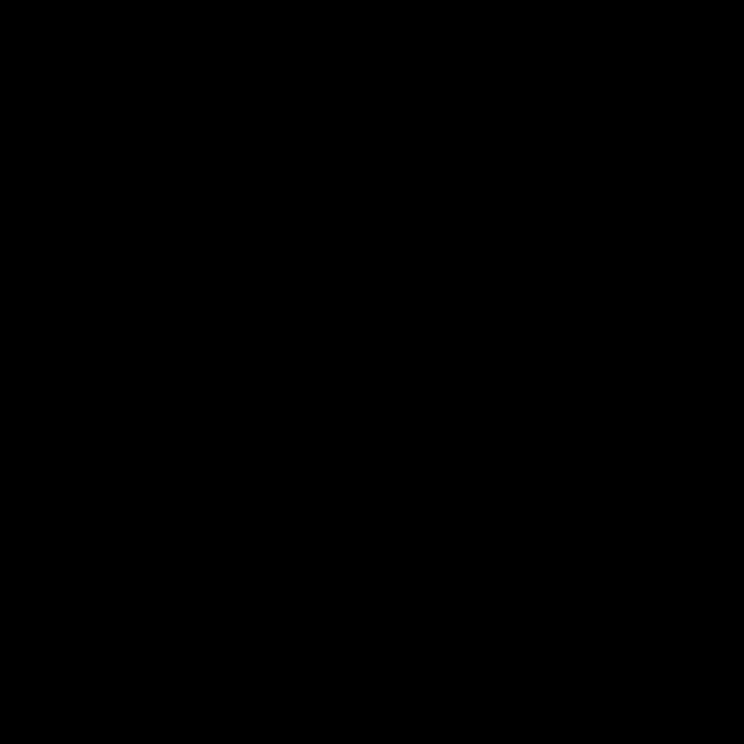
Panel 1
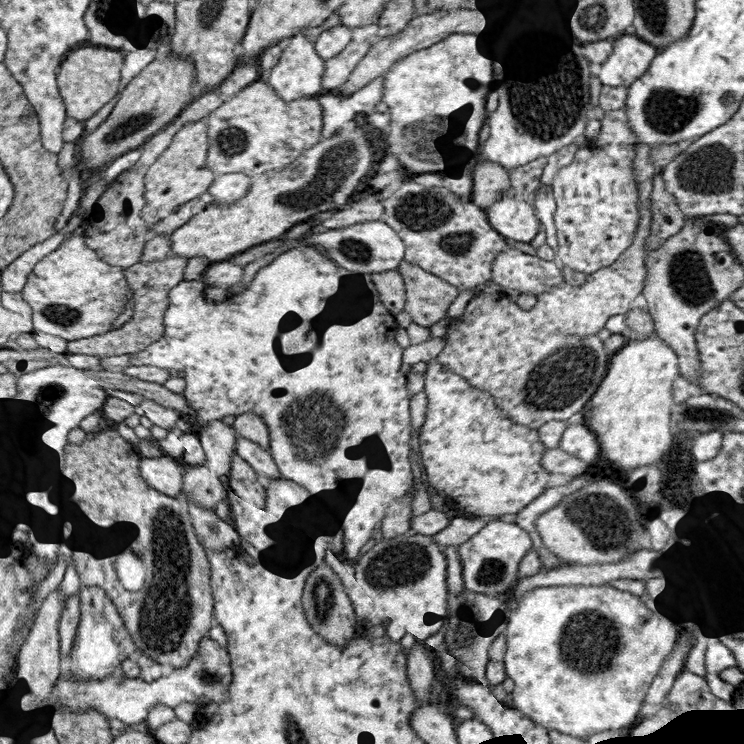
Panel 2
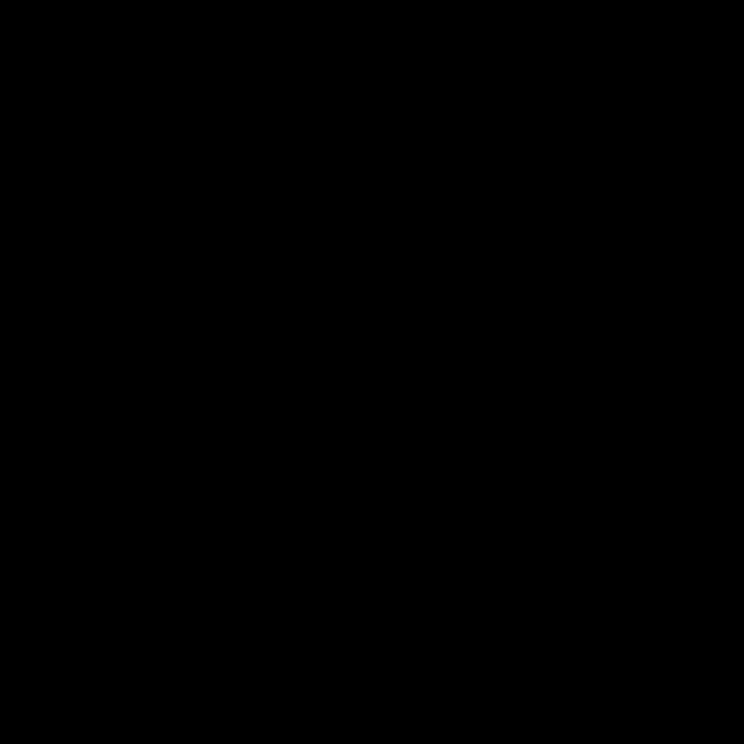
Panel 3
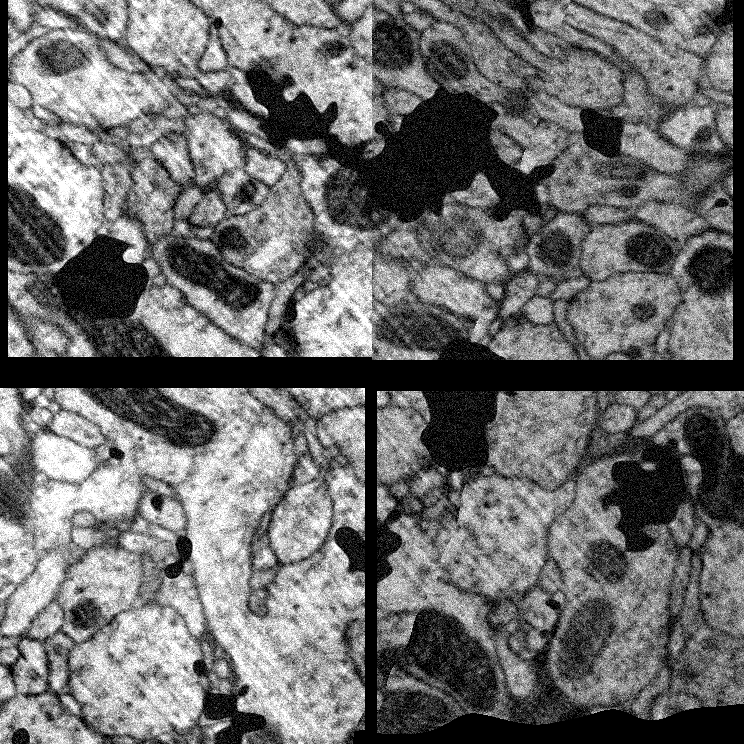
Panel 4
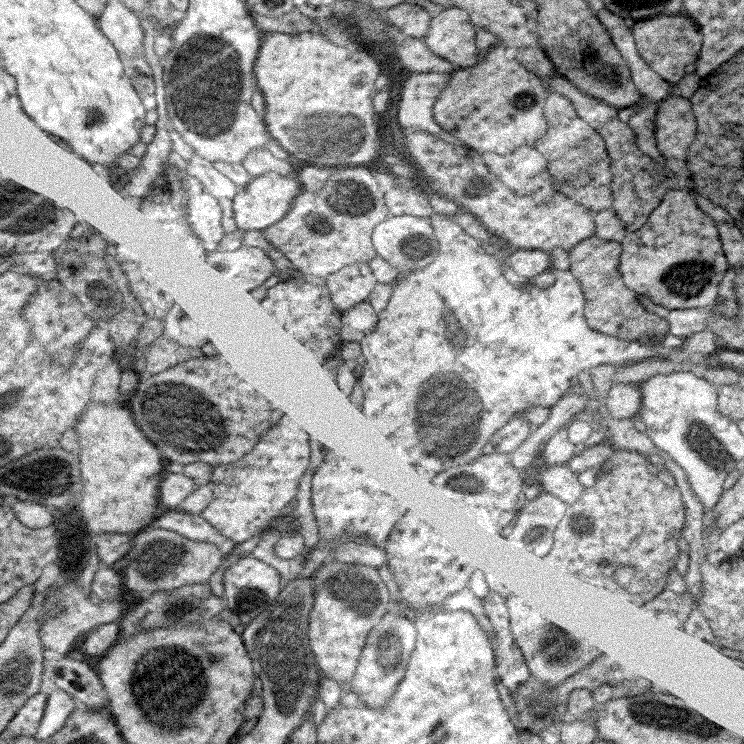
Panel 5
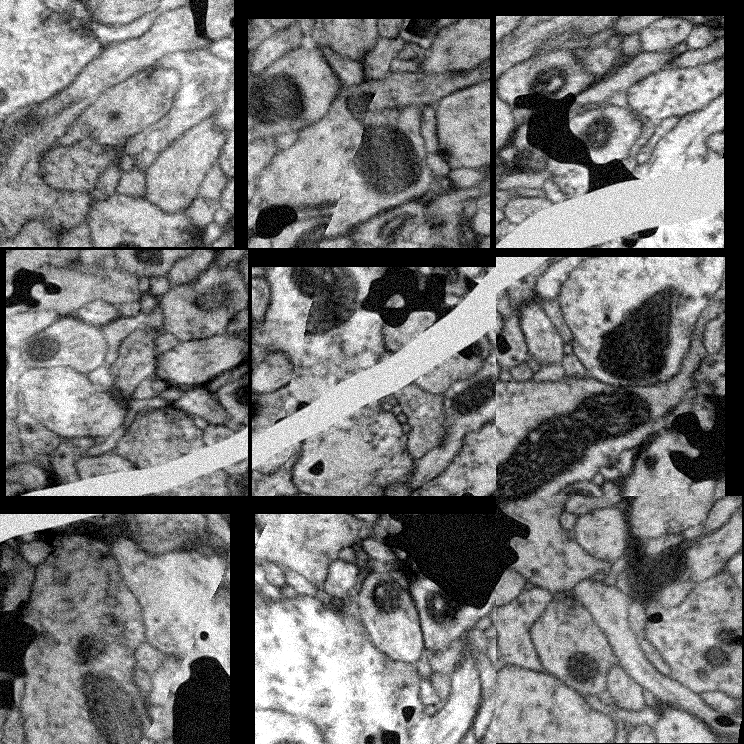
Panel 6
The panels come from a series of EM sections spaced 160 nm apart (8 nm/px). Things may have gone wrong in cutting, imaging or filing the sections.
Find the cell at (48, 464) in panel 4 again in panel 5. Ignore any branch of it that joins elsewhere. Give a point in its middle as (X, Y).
(178, 487)

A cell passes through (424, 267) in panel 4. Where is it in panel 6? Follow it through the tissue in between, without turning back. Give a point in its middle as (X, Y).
(198, 363)

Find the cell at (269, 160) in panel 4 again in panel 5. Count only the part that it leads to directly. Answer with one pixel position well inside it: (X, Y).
(408, 243)

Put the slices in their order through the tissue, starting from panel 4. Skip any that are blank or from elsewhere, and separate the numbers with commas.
4, 6, 2, 5

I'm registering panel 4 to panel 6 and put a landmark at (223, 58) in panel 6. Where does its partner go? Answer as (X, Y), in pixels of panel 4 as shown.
(432, 33)

